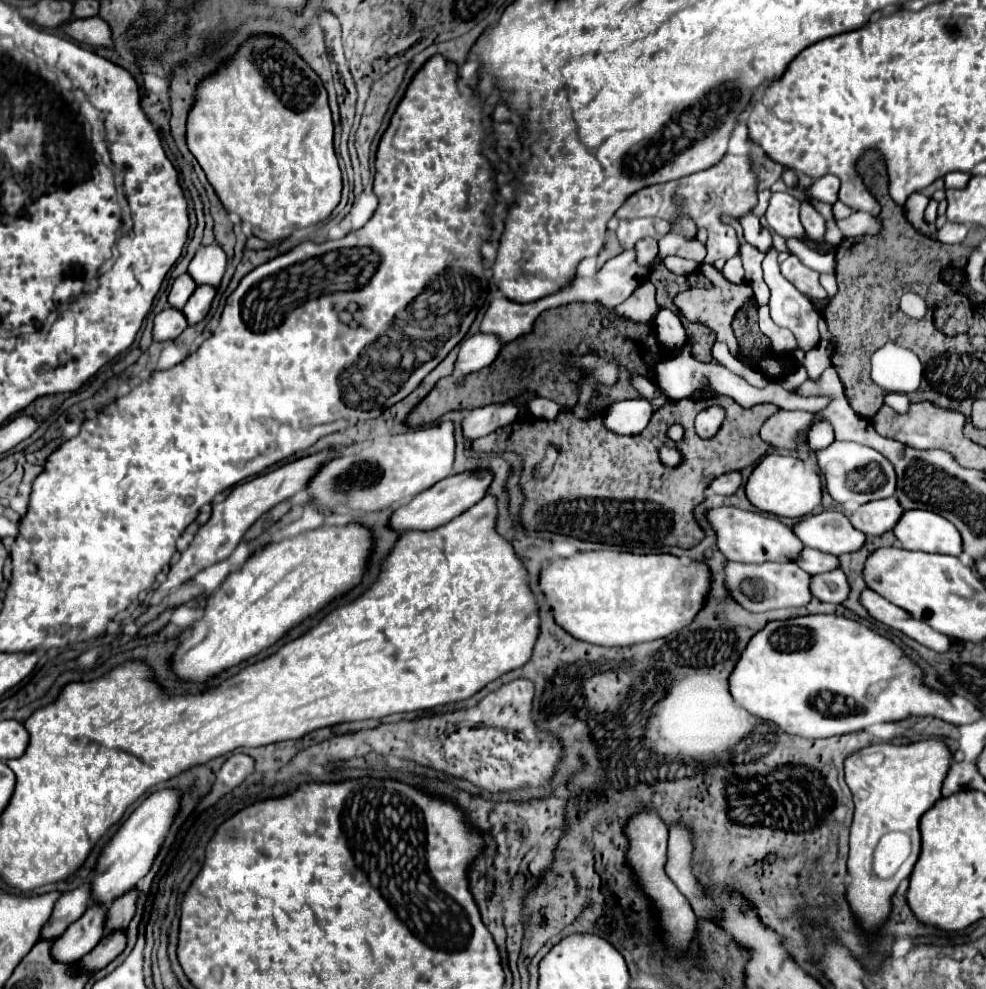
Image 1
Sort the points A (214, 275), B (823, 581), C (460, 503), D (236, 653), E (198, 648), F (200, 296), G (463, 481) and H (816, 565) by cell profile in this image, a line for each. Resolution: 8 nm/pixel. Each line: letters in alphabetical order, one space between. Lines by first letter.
A
B
C G
D E
F
H

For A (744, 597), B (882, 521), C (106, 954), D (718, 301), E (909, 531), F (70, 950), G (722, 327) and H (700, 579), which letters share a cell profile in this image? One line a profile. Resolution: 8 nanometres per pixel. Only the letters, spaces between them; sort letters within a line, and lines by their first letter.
A
B
C
D G
E
F
H

